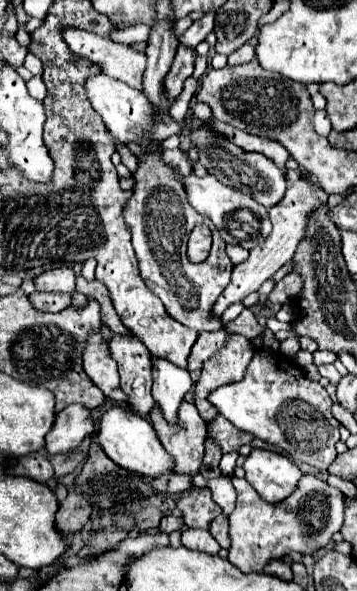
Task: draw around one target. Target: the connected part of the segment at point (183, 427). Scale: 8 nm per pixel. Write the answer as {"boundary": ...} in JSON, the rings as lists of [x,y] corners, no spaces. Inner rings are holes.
{"boundary":[[[184,401],[178,411],[178,425],[168,425],[156,405],[150,415],[160,443],[174,459],[174,473],[194,477],[202,467],[206,441],[206,423],[198,415],[198,409]]]}

